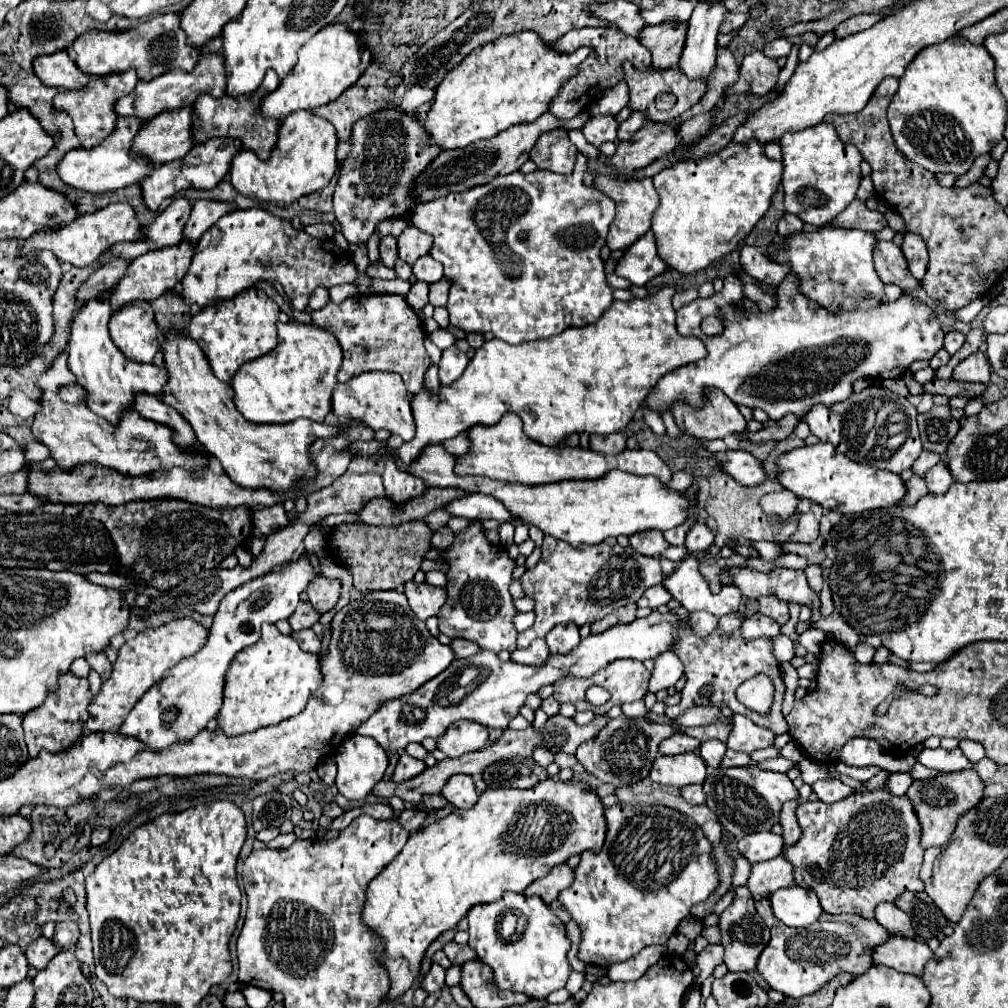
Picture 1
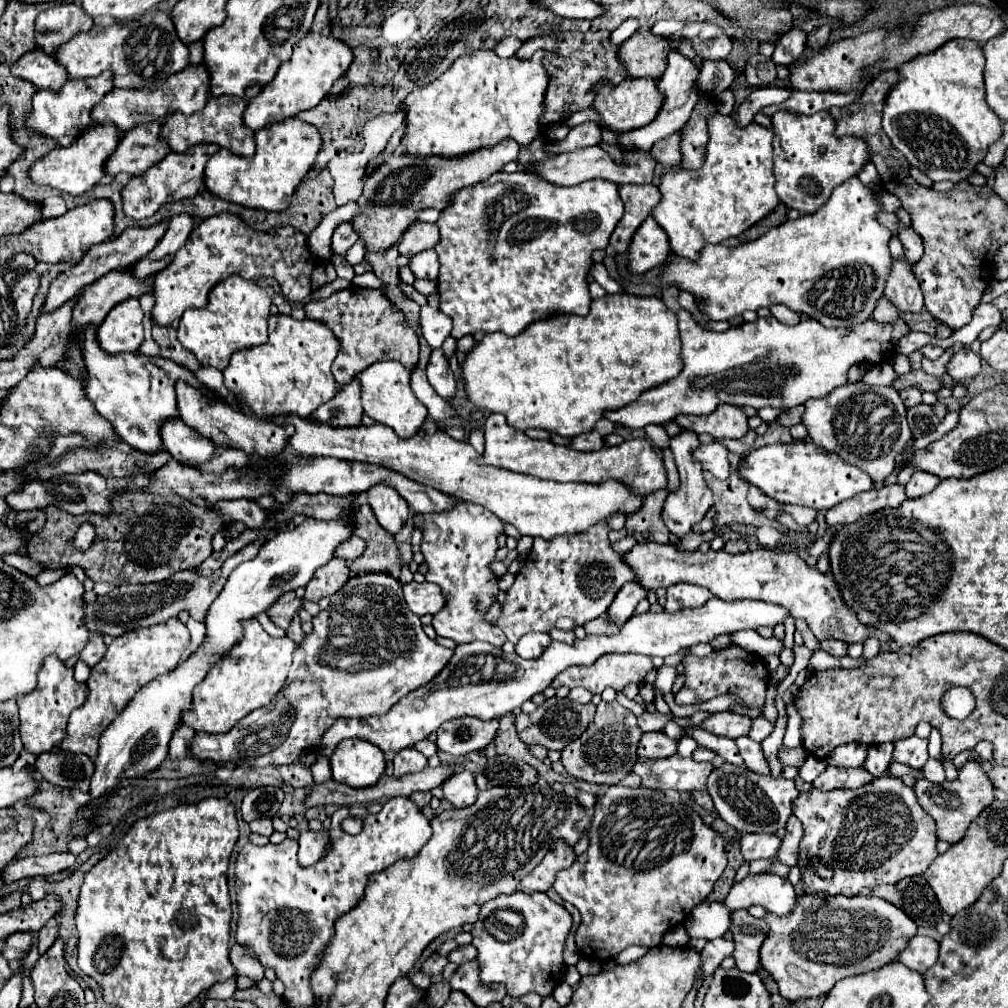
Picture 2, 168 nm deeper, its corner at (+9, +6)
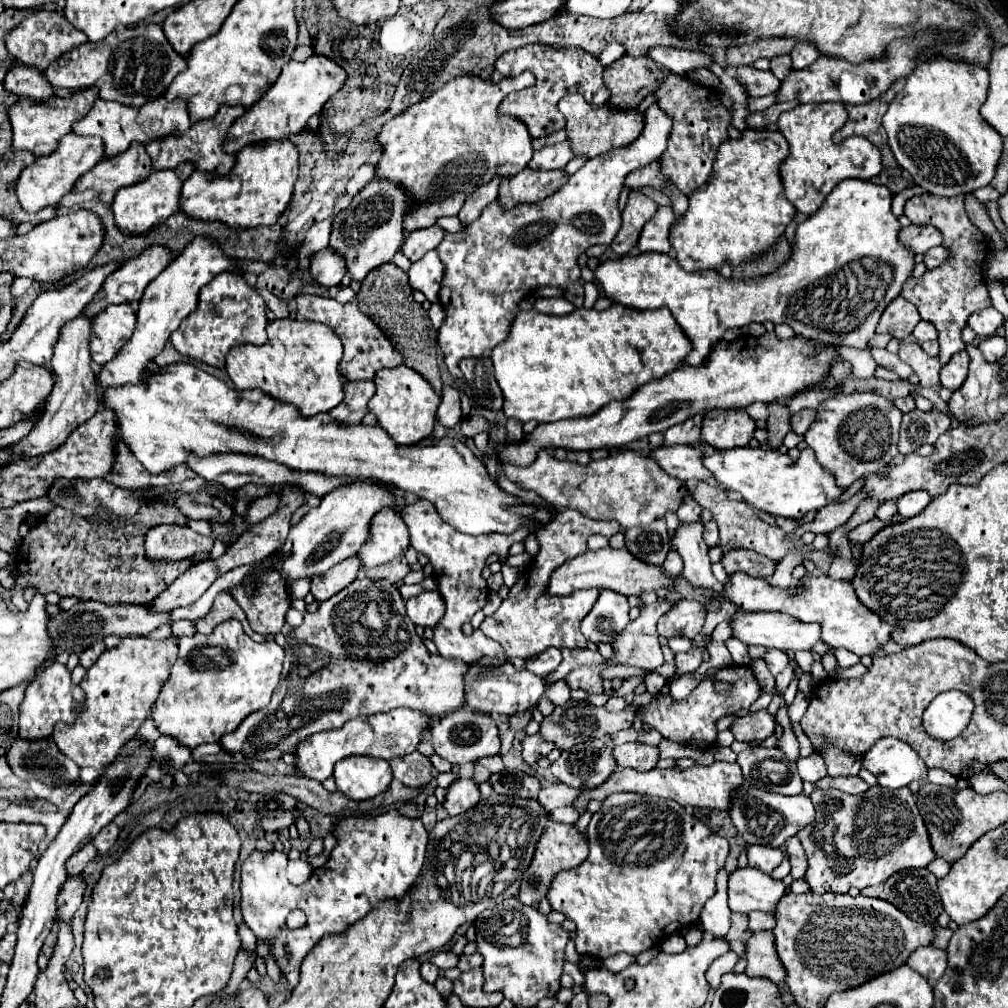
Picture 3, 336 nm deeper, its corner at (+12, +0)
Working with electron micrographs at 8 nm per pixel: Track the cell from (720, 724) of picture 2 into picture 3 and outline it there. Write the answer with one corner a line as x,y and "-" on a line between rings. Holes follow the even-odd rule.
755,711
747,713
733,721
731,733
737,741
751,741
751,739
765,739
773,735
775,731
775,719
767,711

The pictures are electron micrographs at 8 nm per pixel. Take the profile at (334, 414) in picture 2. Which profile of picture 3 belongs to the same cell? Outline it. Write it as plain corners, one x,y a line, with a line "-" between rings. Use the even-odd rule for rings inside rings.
373,381
345,383
345,399
333,411
329,411
329,415
339,423
357,425
367,413
367,403
373,397
373,393
375,393

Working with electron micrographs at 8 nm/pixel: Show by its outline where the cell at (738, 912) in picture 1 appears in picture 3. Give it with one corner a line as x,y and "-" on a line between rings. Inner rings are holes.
755,931
747,939
745,945
745,959
747,959
747,969
751,977
765,977
771,979
773,983
783,981
785,969
775,955
775,943
773,943
773,933
771,931

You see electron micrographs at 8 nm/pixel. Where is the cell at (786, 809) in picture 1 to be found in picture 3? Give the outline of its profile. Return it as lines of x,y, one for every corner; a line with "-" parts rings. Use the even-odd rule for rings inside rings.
797,837
787,839
785,853
787,853
789,861
791,861
791,877
801,879
805,875
805,871
807,871
807,857
805,857
805,851
801,847
801,841

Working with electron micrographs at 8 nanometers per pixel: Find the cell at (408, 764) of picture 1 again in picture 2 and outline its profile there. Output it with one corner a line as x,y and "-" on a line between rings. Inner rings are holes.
410,747
410,749
404,749
404,751
396,753
392,763
394,763
394,777
404,777
408,773
422,771
426,767
428,759
420,751

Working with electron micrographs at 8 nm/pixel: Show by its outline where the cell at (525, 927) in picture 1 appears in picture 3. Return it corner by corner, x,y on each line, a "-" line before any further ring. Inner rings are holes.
517,897
505,899
505,903
485,909
477,921
473,923
477,931
477,951
483,955
483,975
485,975
485,991
501,991
507,999
513,1001
517,1007
535,1007
539,999
543,997
555,997
561,989
561,975
563,975
563,961
565,961
565,945
569,941
569,933
559,925
547,921
547,915
543,915
537,907
523,905

